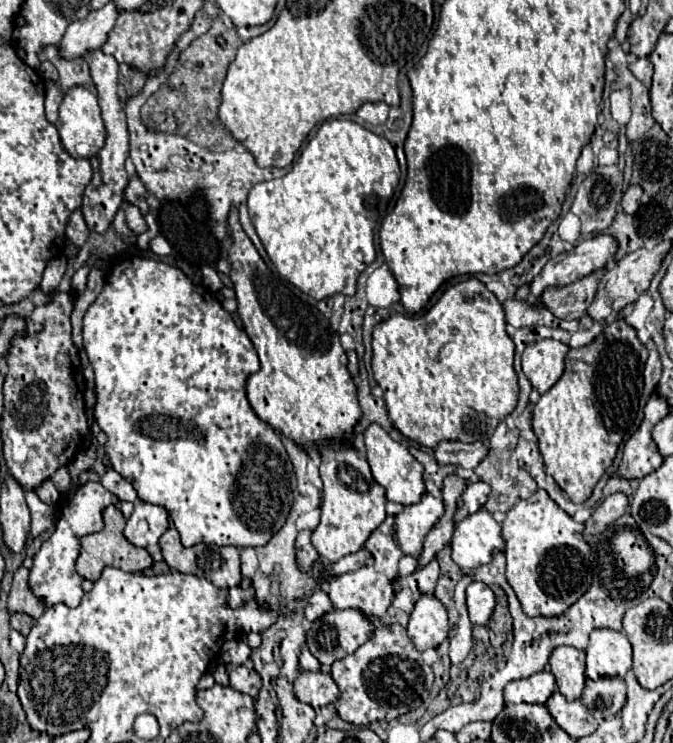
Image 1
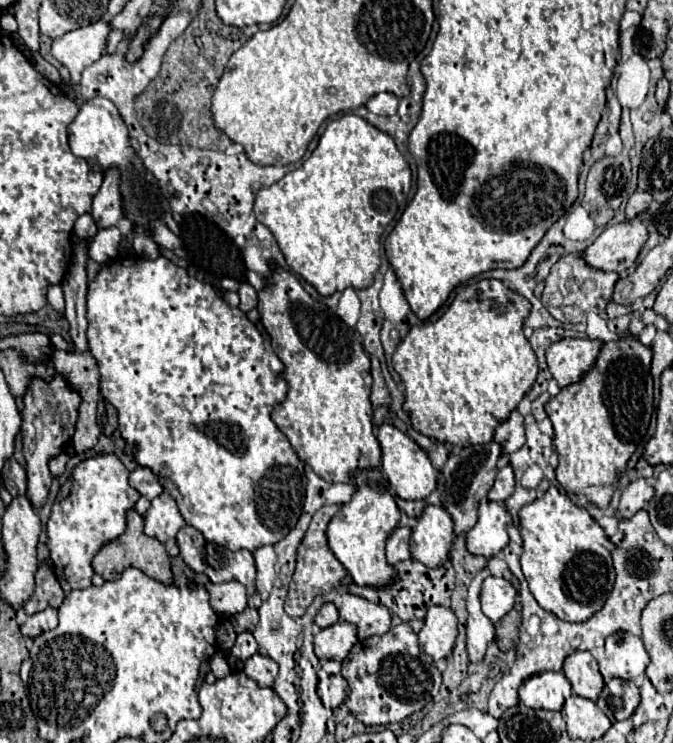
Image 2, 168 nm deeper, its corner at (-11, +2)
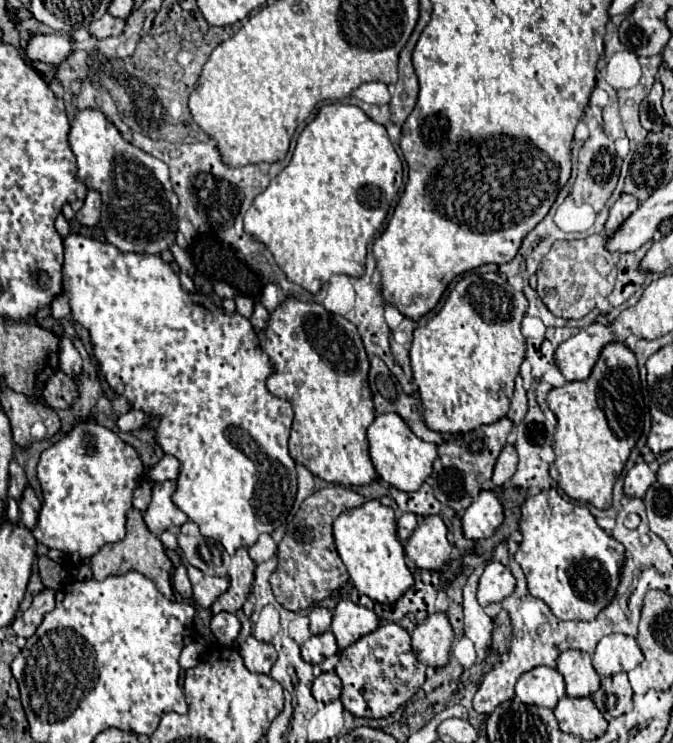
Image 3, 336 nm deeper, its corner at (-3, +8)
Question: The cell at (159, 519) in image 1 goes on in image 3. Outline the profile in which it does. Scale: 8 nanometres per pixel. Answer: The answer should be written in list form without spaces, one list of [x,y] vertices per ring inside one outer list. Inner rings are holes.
[[[164,481],[164,483],[156,483],[154,485],[154,493],[152,493],[152,501],[144,513],[144,521],[148,525],[148,529],[154,535],[160,535],[166,529],[178,531],[180,525],[188,519],[174,503],[172,503],[172,495],[176,491],[176,483],[174,481]]]

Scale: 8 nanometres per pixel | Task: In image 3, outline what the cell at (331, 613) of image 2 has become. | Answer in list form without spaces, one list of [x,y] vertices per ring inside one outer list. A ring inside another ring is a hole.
[[[314,607],[310,611],[308,619],[310,619],[310,633],[312,635],[320,635],[320,633],[328,631],[330,629],[330,623],[332,623],[332,615],[324,607]]]

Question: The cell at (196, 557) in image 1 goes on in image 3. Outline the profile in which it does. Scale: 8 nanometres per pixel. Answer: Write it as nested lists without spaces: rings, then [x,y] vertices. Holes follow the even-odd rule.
[[[186,521],[186,523],[180,527],[180,531],[178,531],[178,545],[180,545],[180,549],[182,549],[184,559],[186,559],[190,565],[198,567],[200,571],[204,569],[204,571],[210,573],[210,575],[218,575],[218,577],[228,577],[228,579],[230,579],[228,599],[216,599],[214,605],[212,605],[212,613],[216,613],[216,611],[232,611],[232,613],[236,613],[238,609],[242,609],[244,601],[246,601],[248,595],[250,595],[252,581],[254,581],[254,561],[250,559],[248,551],[242,547],[242,549],[236,551],[236,555],[228,555],[226,549],[224,549],[218,541],[204,537],[194,521]]]

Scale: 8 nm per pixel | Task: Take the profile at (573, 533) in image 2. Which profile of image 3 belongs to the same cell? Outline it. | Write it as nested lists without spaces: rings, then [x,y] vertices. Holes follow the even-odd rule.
[[[556,489],[526,499],[520,517],[522,543],[514,559],[520,563],[532,597],[542,599],[558,619],[592,621],[616,595],[626,561],[624,545],[606,535],[590,509],[566,501]]]

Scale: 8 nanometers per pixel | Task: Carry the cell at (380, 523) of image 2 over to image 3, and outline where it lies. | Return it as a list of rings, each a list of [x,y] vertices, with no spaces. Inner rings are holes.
[[[370,499],[362,507],[344,511],[334,521],[334,541],[354,587],[372,601],[382,605],[394,603],[414,585],[414,575],[404,561],[406,555],[398,539],[396,515],[392,507],[384,507],[376,499]]]

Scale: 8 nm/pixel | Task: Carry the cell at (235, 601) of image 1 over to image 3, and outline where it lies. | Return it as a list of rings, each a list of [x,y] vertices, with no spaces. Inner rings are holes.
[[[186,565],[186,569],[194,587],[194,601],[198,601],[202,607],[210,607],[216,601],[216,595],[222,595],[228,589],[228,579],[204,575],[192,565]]]

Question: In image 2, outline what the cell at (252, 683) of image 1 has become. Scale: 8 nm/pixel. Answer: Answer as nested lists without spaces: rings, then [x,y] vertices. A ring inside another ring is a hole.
[[[256,653],[250,659],[246,659],[244,673],[252,681],[256,681],[260,687],[272,687],[274,679],[278,675],[278,665],[270,657],[262,657],[262,655]]]

